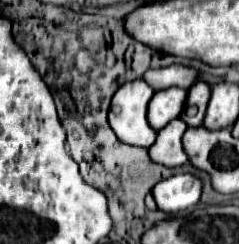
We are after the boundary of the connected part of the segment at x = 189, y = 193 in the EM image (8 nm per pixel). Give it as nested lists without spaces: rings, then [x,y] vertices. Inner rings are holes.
[[[191,173],[173,175],[153,187],[153,197],[157,201],[157,207],[165,213],[185,211],[197,205],[201,197],[201,179]]]

